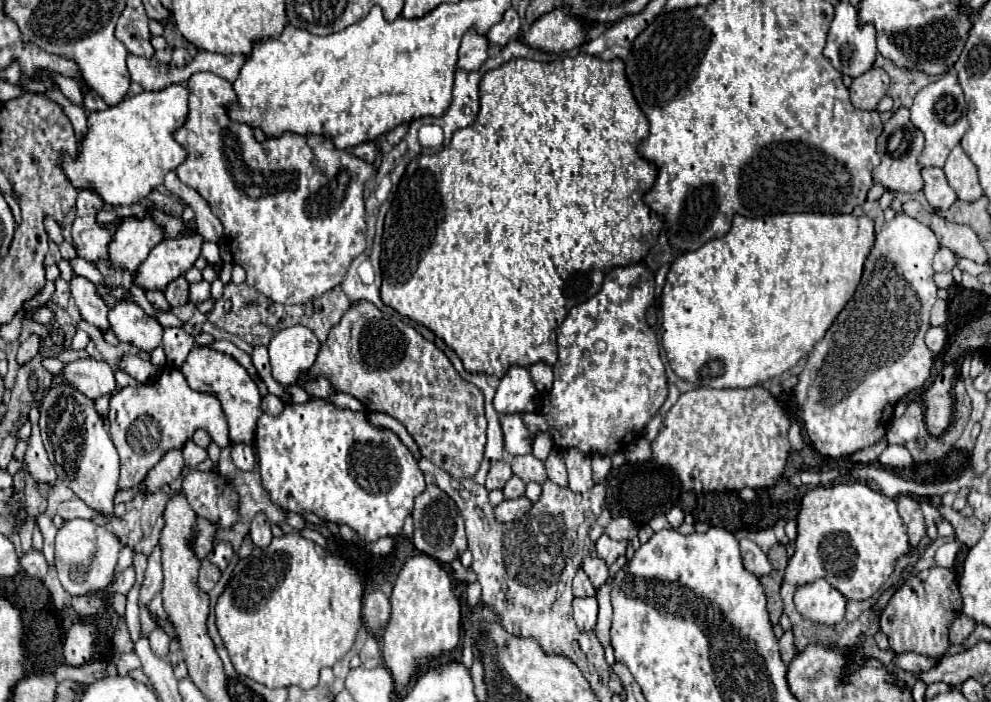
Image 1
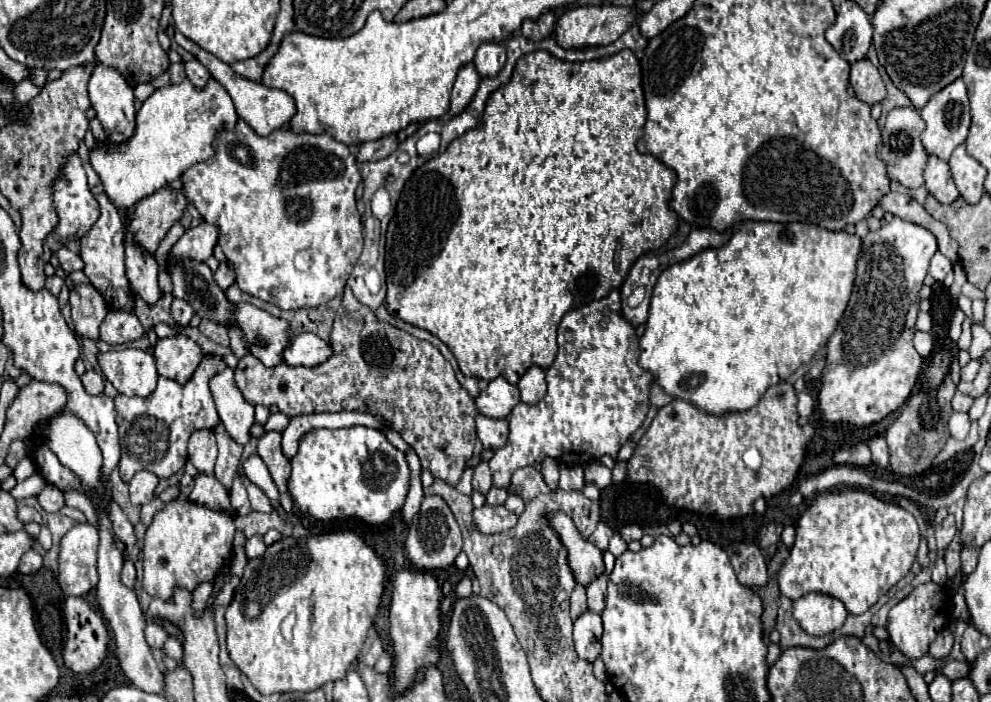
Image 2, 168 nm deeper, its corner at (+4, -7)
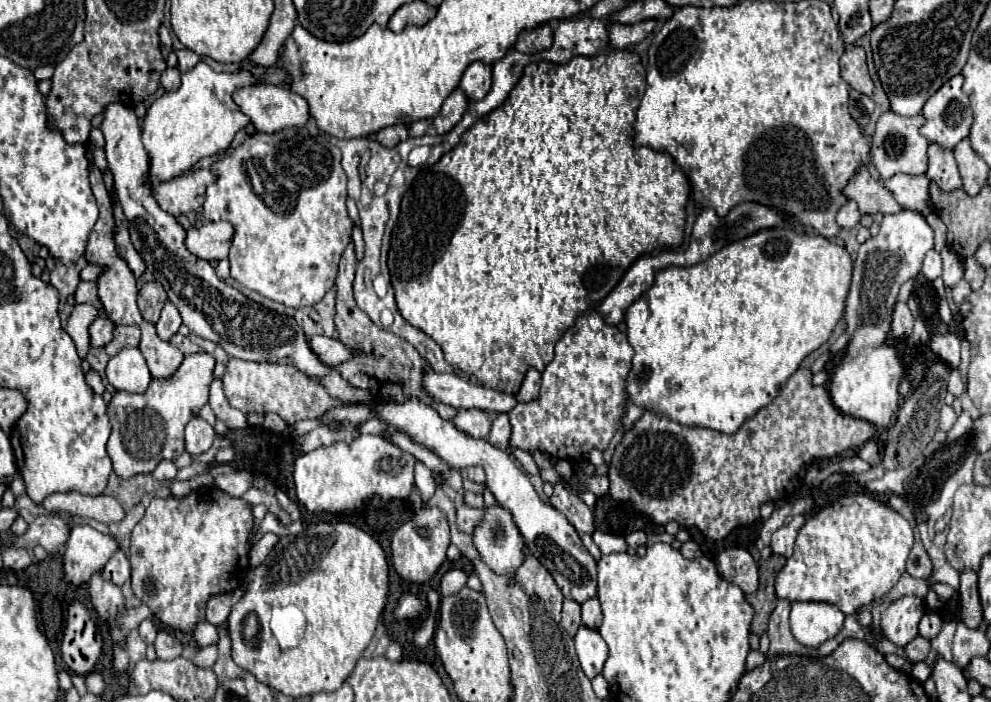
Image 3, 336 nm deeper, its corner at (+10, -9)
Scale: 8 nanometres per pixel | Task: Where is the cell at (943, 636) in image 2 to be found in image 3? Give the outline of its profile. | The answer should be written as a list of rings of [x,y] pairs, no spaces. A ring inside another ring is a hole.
[[[915,637],[911,643],[907,643],[903,647],[907,659],[911,663],[917,663],[917,661],[925,661],[927,659],[927,653],[929,653],[929,641],[923,639],[923,637]]]

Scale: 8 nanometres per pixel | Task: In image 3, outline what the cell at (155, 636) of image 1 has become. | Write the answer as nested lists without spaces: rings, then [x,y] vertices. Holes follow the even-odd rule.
[[[149,617],[149,619],[145,619],[145,621],[139,625],[139,635],[141,635],[141,639],[143,639],[145,643],[153,643],[153,641],[155,641],[157,629],[155,629],[155,625],[153,625],[151,617]]]

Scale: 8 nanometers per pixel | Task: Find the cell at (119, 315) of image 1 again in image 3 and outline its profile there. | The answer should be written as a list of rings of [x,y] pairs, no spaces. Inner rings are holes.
[[[97,317],[89,325],[89,337],[91,337],[91,347],[105,347],[113,339],[113,327],[109,325],[109,319]]]

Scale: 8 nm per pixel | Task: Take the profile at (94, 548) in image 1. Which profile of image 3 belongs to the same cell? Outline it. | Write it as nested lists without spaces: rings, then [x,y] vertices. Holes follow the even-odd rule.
[[[75,525],[65,547],[65,579],[75,585],[87,583],[91,575],[101,571],[109,557],[119,549],[113,535],[105,535],[89,525]]]

